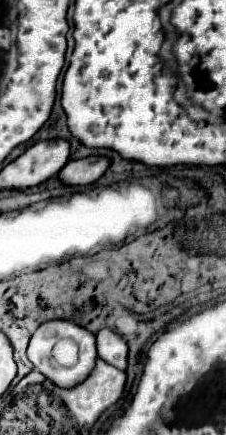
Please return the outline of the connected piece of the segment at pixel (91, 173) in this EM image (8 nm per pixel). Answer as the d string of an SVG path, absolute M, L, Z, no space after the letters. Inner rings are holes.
M102 156L70 160L62 166L56 178L66 186L88 186L88 184L94 184L106 172L108 164L110 160Z

